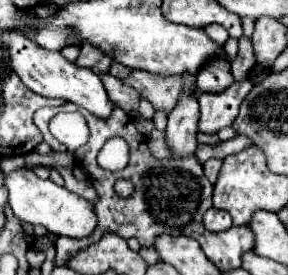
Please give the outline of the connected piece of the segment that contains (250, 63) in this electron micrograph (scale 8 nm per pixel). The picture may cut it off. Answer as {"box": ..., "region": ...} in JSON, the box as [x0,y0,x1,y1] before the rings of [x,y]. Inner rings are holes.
{"box":[232,37,256,81],"region":[[[240,37],[238,39],[238,57],[232,61],[232,75],[236,81],[248,77],[248,73],[252,71],[256,59],[252,53],[252,43],[248,37]]]}

